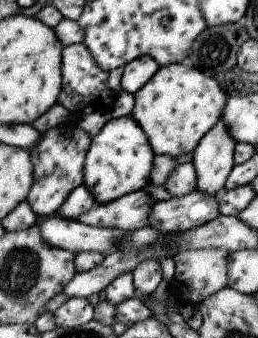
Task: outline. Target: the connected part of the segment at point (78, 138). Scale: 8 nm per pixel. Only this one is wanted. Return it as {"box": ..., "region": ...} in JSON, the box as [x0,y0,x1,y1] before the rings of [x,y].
{"box":[25,116,90,218],"region":[[[70,116],[42,133],[42,140],[29,150],[32,161],[33,183],[25,201],[39,218],[57,213],[65,198],[83,184],[83,168],[90,137],[77,127],[77,118]]]}

